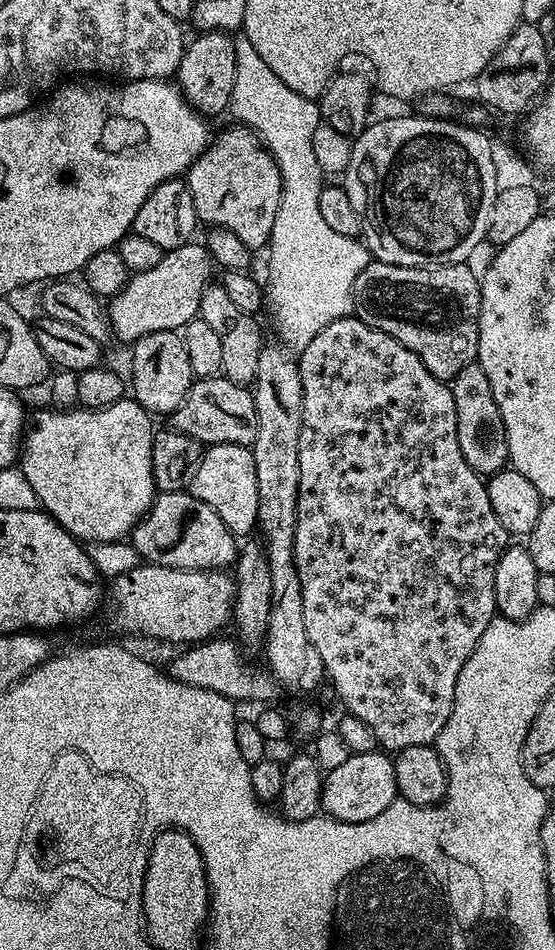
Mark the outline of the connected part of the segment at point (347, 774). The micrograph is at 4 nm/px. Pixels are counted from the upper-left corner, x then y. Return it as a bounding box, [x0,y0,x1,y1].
[320,750,397,822]

